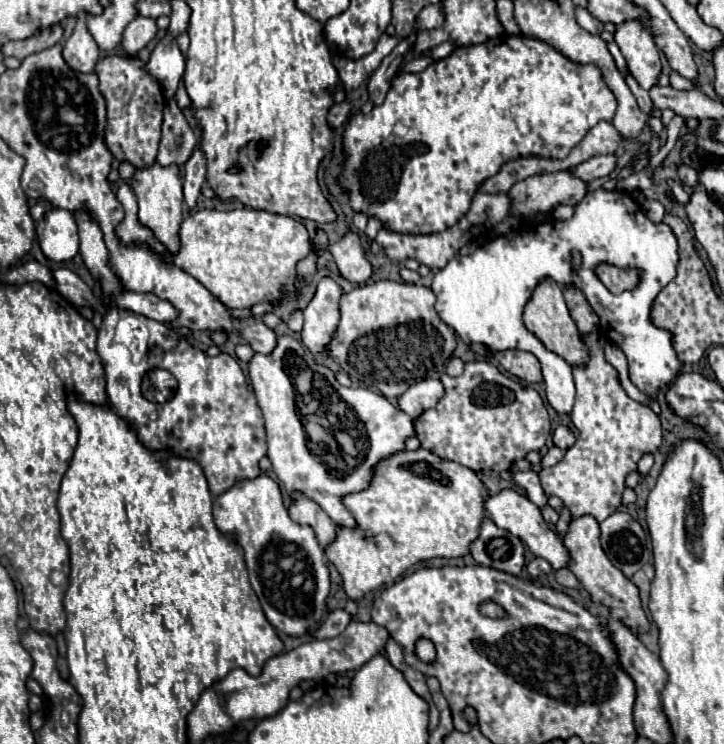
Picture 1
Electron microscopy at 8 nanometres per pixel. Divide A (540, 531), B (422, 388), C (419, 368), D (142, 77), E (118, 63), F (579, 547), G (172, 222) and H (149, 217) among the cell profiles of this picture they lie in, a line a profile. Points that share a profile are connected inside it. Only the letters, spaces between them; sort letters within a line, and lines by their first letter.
A
B
C
D E
F
G H

